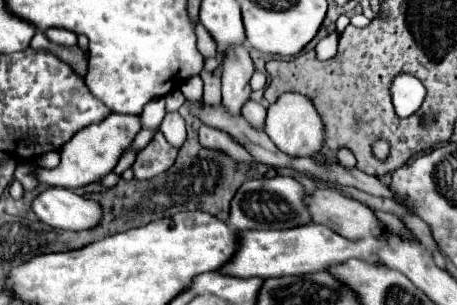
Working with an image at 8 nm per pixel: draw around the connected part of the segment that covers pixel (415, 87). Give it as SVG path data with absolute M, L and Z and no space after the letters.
M408 74L396 76L392 84L392 102L394 112L399 118L407 118L410 114L414 114L424 102L424 96L426 96L426 90L420 84L420 80Z

